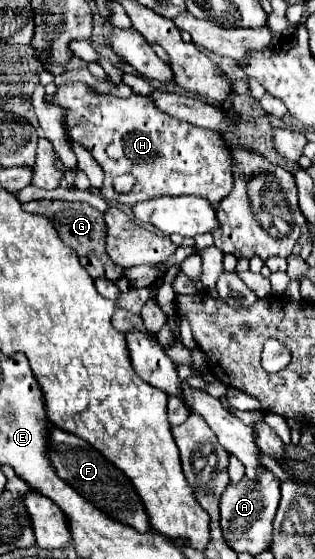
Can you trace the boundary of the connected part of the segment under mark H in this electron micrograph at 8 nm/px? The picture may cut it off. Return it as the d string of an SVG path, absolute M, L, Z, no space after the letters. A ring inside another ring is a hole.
M81 82L61 84L59 92L53 98L47 96L47 100L63 106L67 110L67 116L65 116L67 136L73 138L75 142L83 144L91 152L91 156L97 160L97 164L103 168L105 180L103 180L101 194L105 200L133 206L133 204L163 198L163 196L195 194L195 196L207 198L215 206L215 204L219 204L219 200L223 200L223 196L229 196L229 192L233 188L231 150L221 132L199 128L185 120L177 120L177 118L169 116L167 112L161 112L155 106L155 102L149 100L149 96L131 94L129 98L119 98L113 94L95 94ZM123 174L131 174L135 178L135 186L127 194L117 192L113 188L113 180Z

